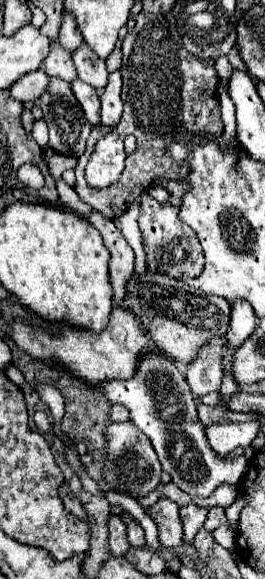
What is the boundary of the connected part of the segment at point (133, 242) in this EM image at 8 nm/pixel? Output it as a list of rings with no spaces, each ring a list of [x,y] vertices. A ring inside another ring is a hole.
[[[139,199],[135,201],[135,205],[131,205],[131,209],[127,213],[123,213],[113,223],[121,229],[123,237],[129,241],[129,245],[134,251],[135,263],[133,273],[135,275],[143,275],[143,273],[147,273],[147,266],[141,233],[139,233],[139,227],[137,227],[137,217],[139,217]]]

